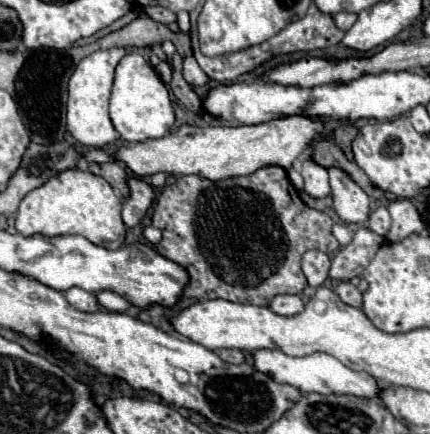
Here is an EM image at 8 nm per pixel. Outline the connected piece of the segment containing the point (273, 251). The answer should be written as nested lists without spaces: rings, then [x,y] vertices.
[[[264,166],[264,168],[256,170],[254,174],[238,176],[238,178],[228,178],[228,180],[220,180],[220,182],[210,182],[210,180],[206,180],[206,178],[200,178],[200,176],[182,176],[182,178],[176,178],[176,182],[174,182],[174,184],[164,186],[164,190],[162,190],[162,194],[160,194],[158,202],[156,202],[156,208],[154,208],[154,216],[152,216],[152,226],[160,228],[160,230],[162,230],[162,234],[164,234],[164,238],[156,244],[156,252],[158,252],[158,254],[162,254],[162,256],[166,256],[166,258],[170,258],[170,260],[174,260],[174,262],[178,262],[178,264],[180,264],[180,266],[184,266],[184,268],[188,270],[188,274],[190,274],[190,284],[186,286],[184,296],[188,296],[188,298],[196,298],[196,300],[214,300],[214,298],[222,298],[222,300],[228,300],[228,302],[242,302],[242,304],[256,304],[256,306],[268,306],[268,304],[270,304],[270,300],[272,300],[274,296],[278,296],[278,294],[300,294],[300,292],[308,286],[306,276],[302,274],[302,268],[300,268],[300,258],[302,258],[302,254],[304,254],[304,252],[308,252],[308,250],[312,250],[312,248],[322,250],[324,254],[328,254],[331,266],[332,257],[340,248],[342,248],[342,244],[338,244],[338,240],[336,240],[336,238],[334,238],[334,234],[332,234],[332,226],[336,226],[336,224],[338,223],[333,222],[332,218],[330,218],[328,214],[324,214],[324,212],[320,212],[320,210],[314,210],[314,208],[308,208],[308,206],[304,206],[300,200],[292,198],[292,194],[290,194],[290,182],[288,182],[286,170],[282,170],[280,166]]]

